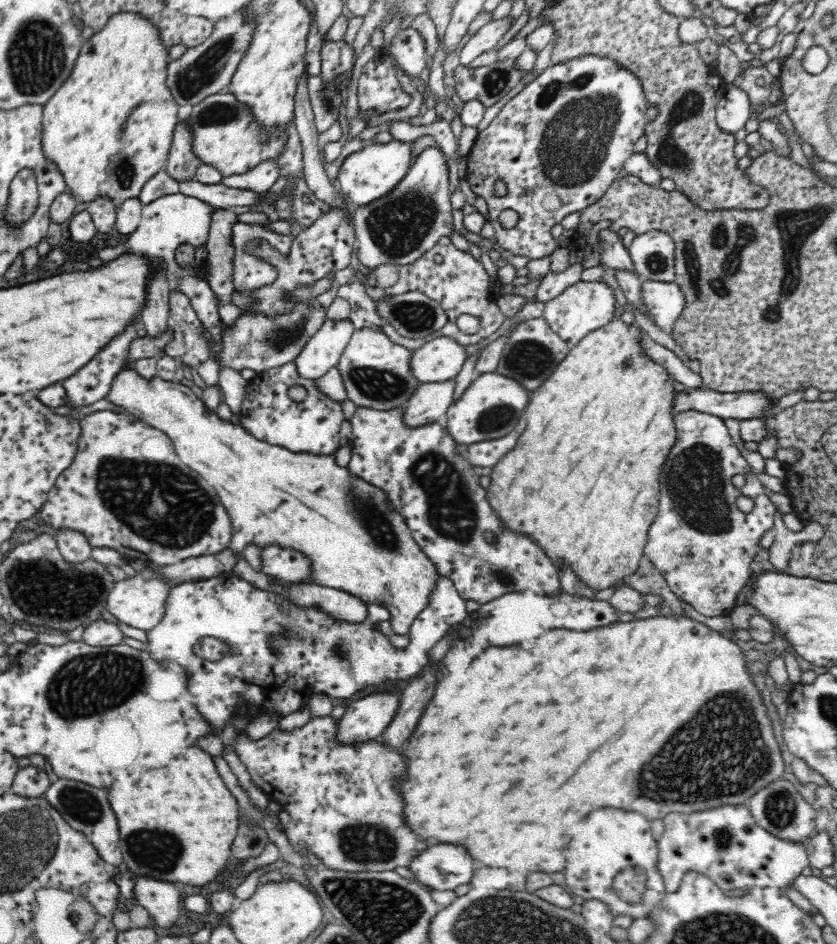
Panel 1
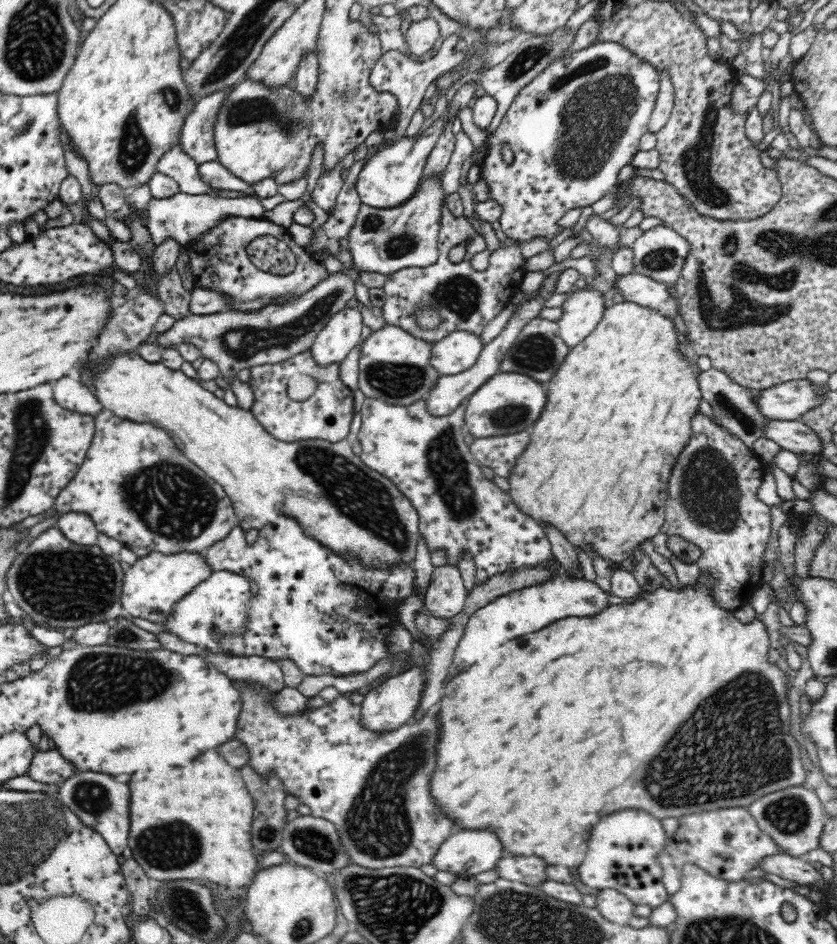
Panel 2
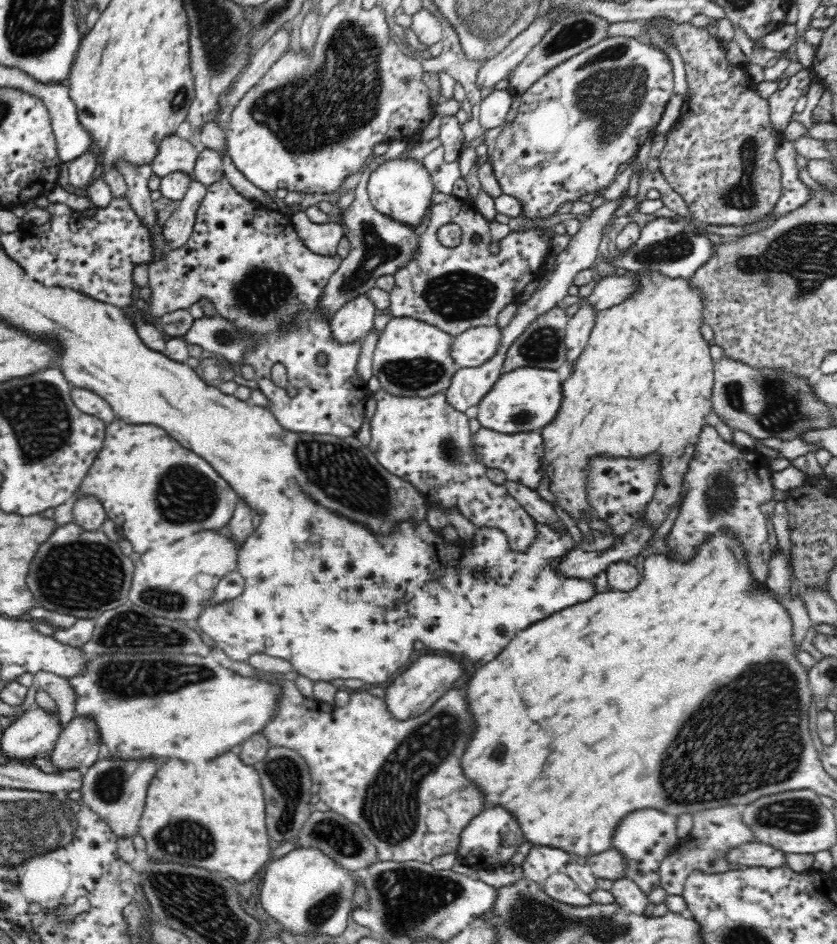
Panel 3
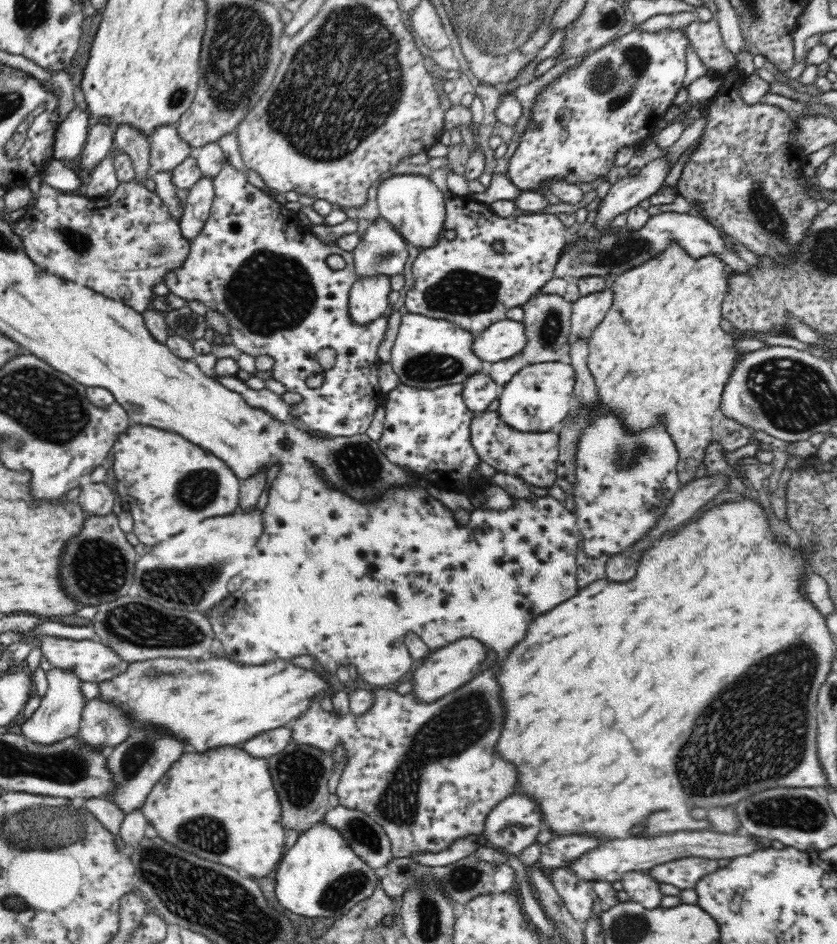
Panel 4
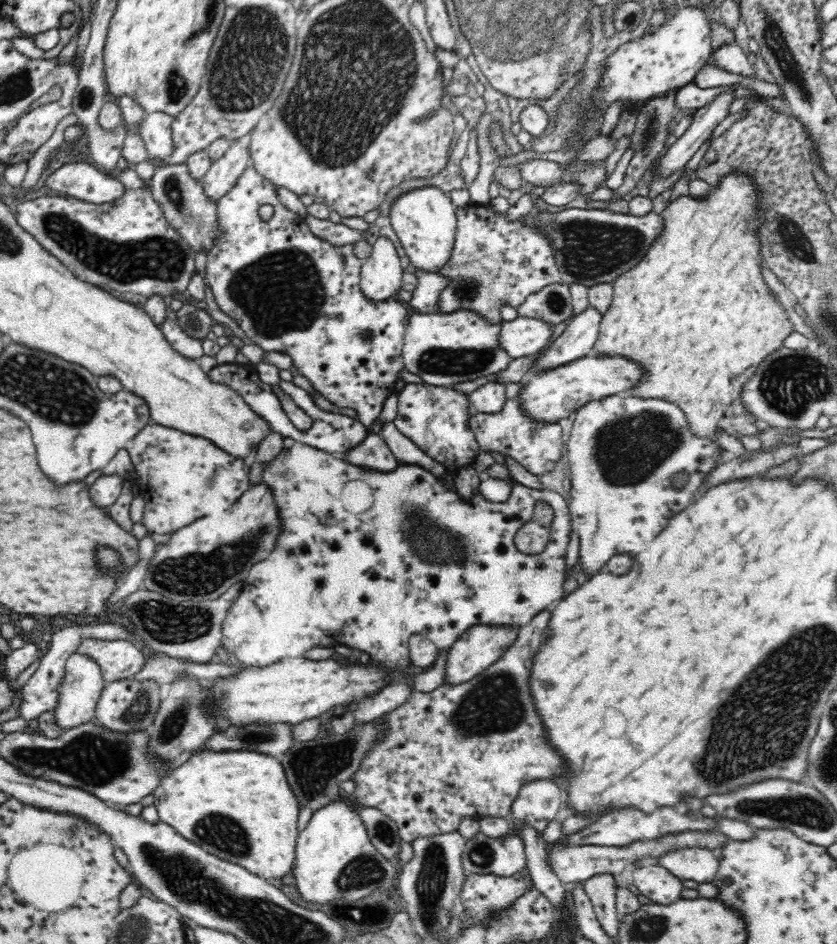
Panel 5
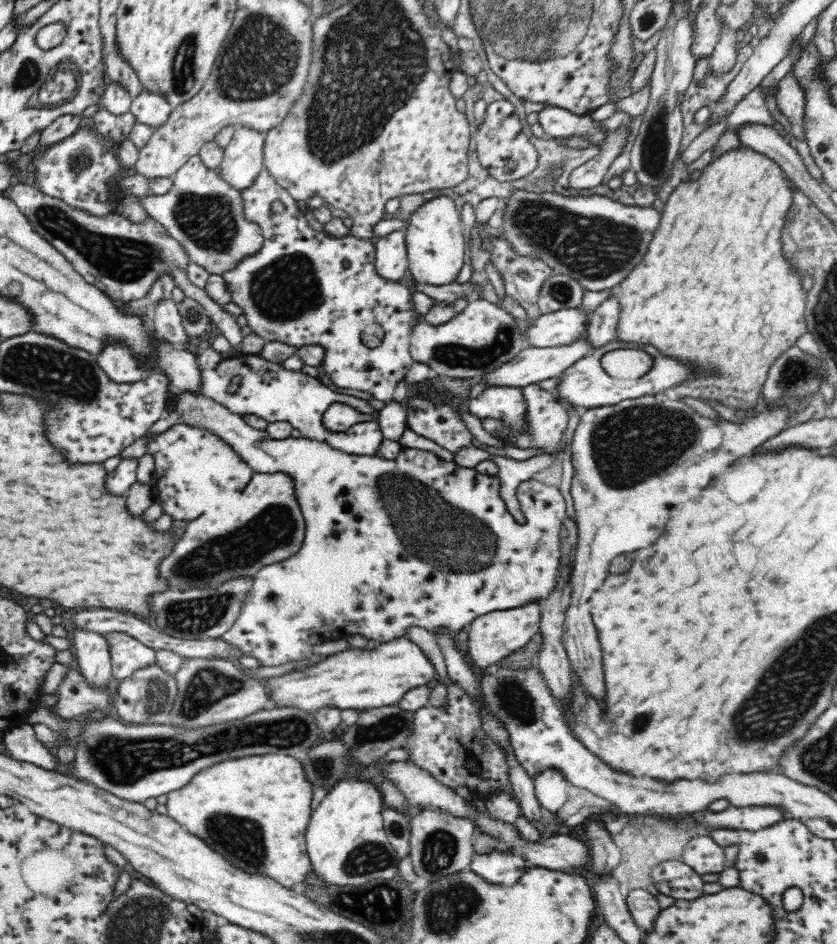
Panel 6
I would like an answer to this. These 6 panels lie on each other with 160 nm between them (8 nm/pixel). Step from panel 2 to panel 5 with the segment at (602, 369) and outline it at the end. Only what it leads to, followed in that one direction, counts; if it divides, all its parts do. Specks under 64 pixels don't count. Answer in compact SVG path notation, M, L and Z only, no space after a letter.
M732 173L724 177L715 189L711 189L708 198L703 200L695 200L690 196L678 198L674 202L669 203L663 212L664 232L660 234L660 238L650 246L644 259L634 269L624 272L619 278L611 282L612 285L612 302L610 302L606 312L602 315L599 327L599 336L592 350L586 354L588 357L622 357L630 359L642 369L640 382L636 382L634 386L625 394L630 397L638 397L642 399L664 399L679 406L682 413L686 417L686 425L690 429L690 433L698 438L710 438L716 440L713 436L724 431L730 436L740 440L743 436L755 436L761 425L757 422L754 415L748 413L744 409L744 405L740 403L740 390L742 384L750 380L750 376L756 372L756 368L760 366L760 362L772 354L774 350L782 347L783 340L793 332L792 323L788 320L784 307L777 300L776 295L772 297L768 286L762 279L760 274L760 264L763 259L760 257L759 221L757 220L757 212L755 212L755 198L757 194L754 192L754 185L750 183L750 177L740 175L740 173Z

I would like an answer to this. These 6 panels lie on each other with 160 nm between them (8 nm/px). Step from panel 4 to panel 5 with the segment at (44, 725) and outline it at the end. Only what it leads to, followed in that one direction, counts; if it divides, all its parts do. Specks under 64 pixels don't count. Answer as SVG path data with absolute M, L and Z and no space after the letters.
M72 653L64 666L64 679L59 685L59 697L55 710L52 712L58 730L64 732L95 718L95 711L106 682L102 679L100 667L90 657Z

